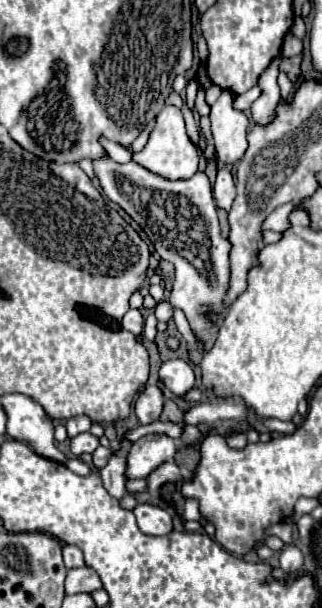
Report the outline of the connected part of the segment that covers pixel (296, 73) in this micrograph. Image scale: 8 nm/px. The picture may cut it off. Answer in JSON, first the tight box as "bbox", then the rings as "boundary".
{"bbox":[280,53,304,85],"boundary":[[[300,53],[300,55],[296,55],[296,57],[284,57],[284,59],[280,61],[280,71],[286,73],[288,79],[290,79],[294,85],[298,83],[298,79],[300,79],[300,75],[302,75],[302,71],[300,71],[302,59],[304,59],[304,53]]]}

